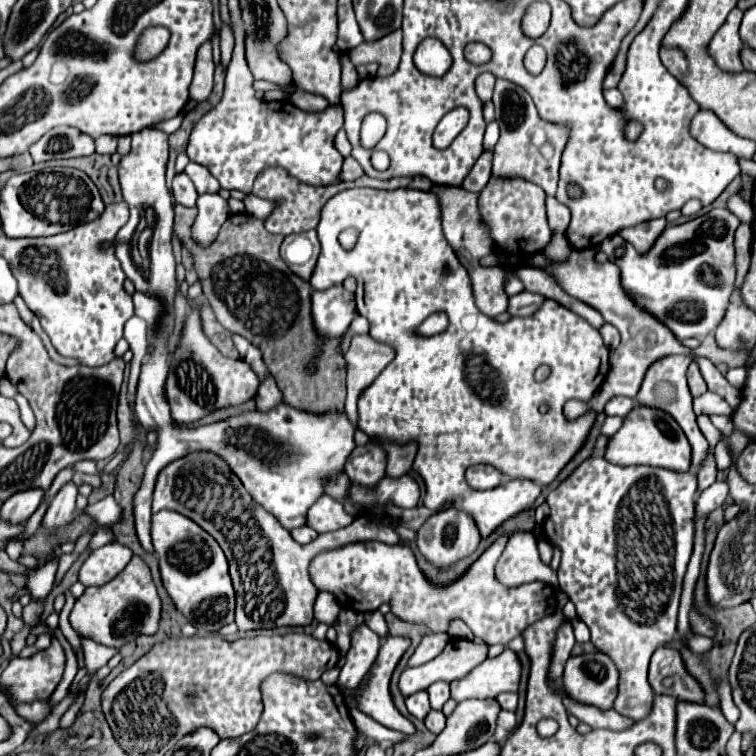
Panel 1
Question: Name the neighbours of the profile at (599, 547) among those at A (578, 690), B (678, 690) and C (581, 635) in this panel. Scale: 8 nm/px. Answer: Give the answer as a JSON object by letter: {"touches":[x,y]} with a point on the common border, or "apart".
{"A":{"touches":[618,678]},"B":{"touches":[648,666]},"C":{"touches":[586,627]}}

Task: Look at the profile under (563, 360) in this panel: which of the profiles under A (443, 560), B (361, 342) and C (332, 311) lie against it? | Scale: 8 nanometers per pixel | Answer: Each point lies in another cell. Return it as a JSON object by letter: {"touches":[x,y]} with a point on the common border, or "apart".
{"A":{"touches":[467,514]},"B":{"touches":[377,376]},"C":{"touches":[328,288]}}

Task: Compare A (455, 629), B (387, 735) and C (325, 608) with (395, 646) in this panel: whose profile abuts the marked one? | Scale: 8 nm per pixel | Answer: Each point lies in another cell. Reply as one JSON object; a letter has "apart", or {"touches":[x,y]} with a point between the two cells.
{"A":"apart","B":{"touches":[378,721]},"C":"apart"}

